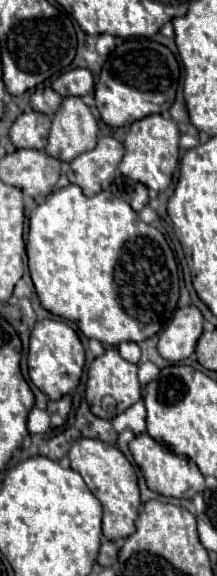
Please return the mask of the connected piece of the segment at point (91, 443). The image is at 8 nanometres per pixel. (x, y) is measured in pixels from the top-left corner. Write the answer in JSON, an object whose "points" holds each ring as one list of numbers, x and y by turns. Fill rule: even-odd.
{"points":[[77,439,69,449,69,461,71,469,83,477,89,491,103,505,103,535,109,541,119,541,129,537,135,531,135,519,141,499,139,499,137,475,131,463,125,459,125,455,117,447,111,447,109,443,97,439]]}

